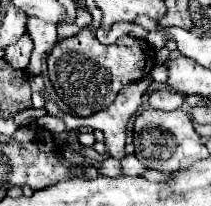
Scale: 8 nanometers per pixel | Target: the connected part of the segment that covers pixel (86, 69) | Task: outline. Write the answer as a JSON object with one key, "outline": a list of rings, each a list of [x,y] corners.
{"outline":[[[81,29],[77,37],[63,39],[53,47],[53,51],[47,55],[47,65],[51,85],[61,101],[75,115],[89,117],[95,111],[109,107],[125,85],[135,83],[151,73],[155,65],[155,49],[145,39],[135,39],[129,35],[107,47],[101,45],[89,29]]]}

